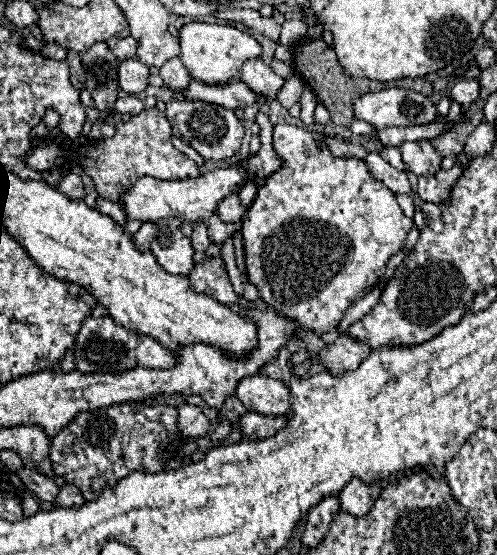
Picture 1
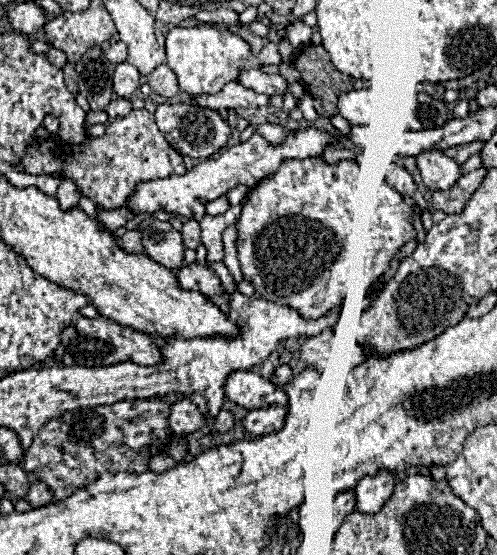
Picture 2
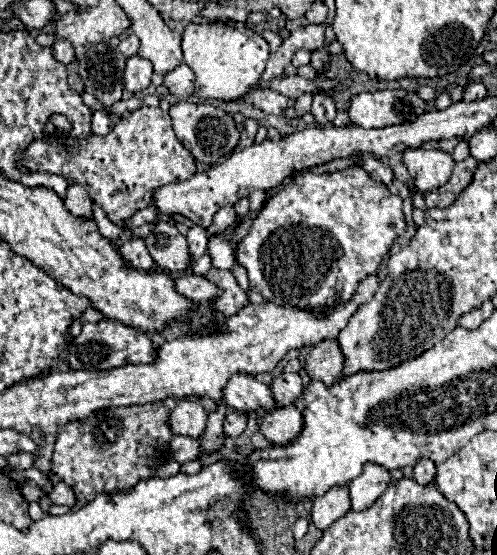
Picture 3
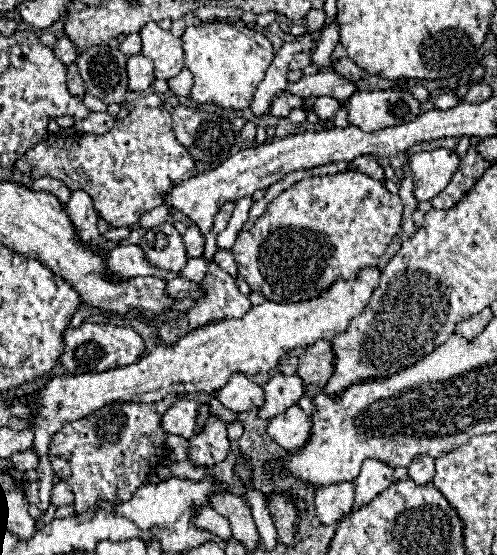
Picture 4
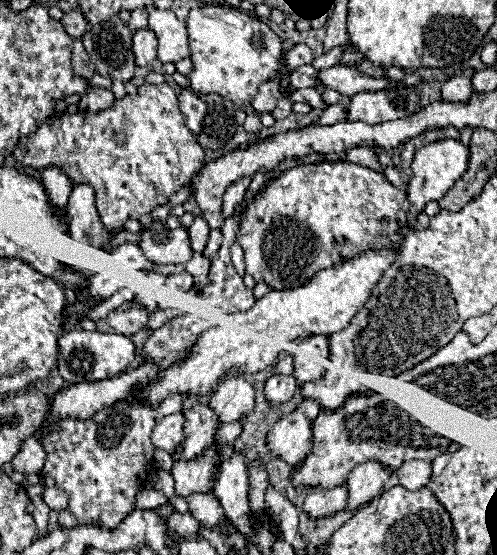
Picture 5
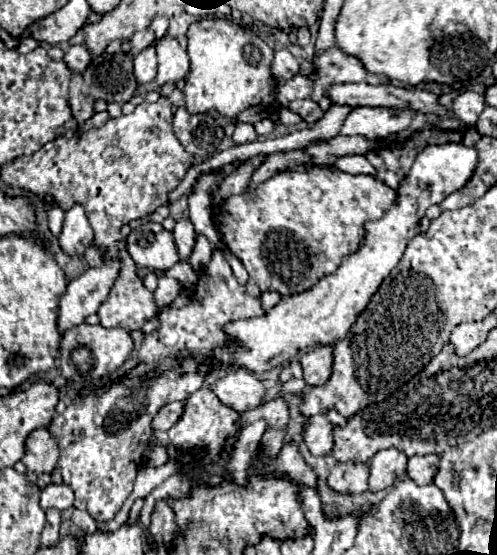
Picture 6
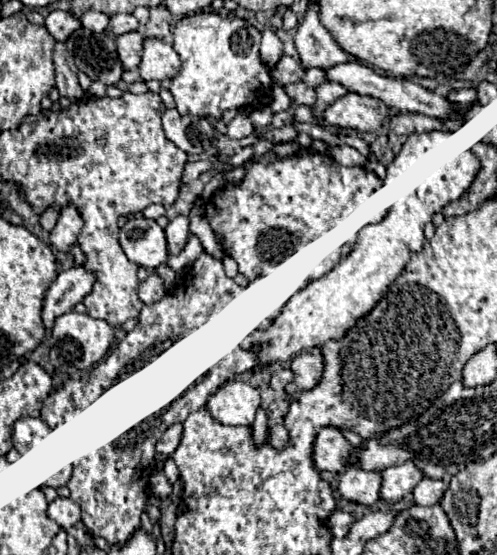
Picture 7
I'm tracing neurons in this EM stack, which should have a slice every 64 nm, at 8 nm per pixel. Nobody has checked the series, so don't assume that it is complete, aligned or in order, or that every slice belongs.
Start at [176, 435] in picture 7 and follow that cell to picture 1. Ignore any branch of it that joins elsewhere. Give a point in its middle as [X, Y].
[192, 422]

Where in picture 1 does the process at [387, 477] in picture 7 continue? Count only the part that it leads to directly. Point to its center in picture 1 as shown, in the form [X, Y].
[357, 499]

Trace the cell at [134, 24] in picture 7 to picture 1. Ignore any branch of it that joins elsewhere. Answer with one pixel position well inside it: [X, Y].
[127, 48]

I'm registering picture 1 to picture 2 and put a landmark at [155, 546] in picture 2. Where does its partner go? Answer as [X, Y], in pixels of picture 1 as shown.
[169, 550]

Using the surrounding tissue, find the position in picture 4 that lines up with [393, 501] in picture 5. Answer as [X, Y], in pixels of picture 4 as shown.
[400, 494]

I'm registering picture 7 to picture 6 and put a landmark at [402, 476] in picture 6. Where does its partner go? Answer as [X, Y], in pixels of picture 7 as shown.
[409, 497]

